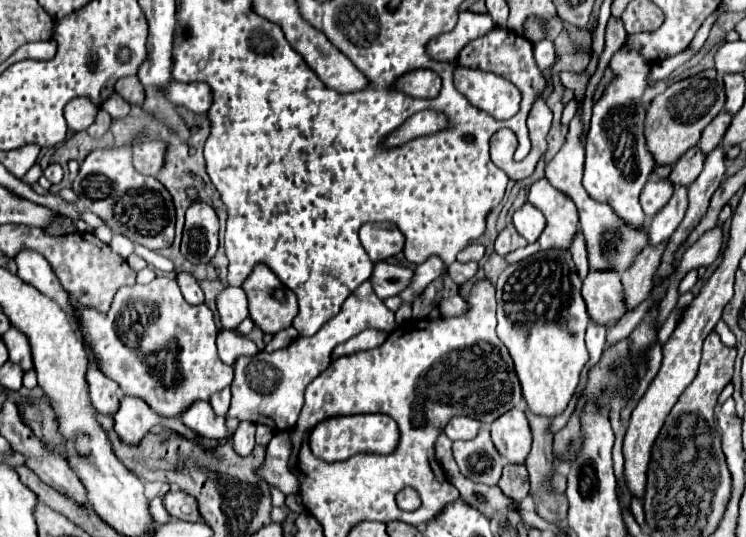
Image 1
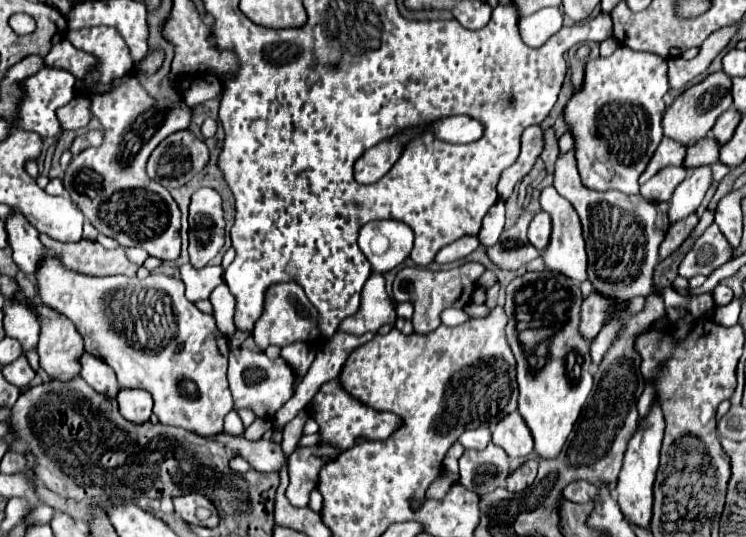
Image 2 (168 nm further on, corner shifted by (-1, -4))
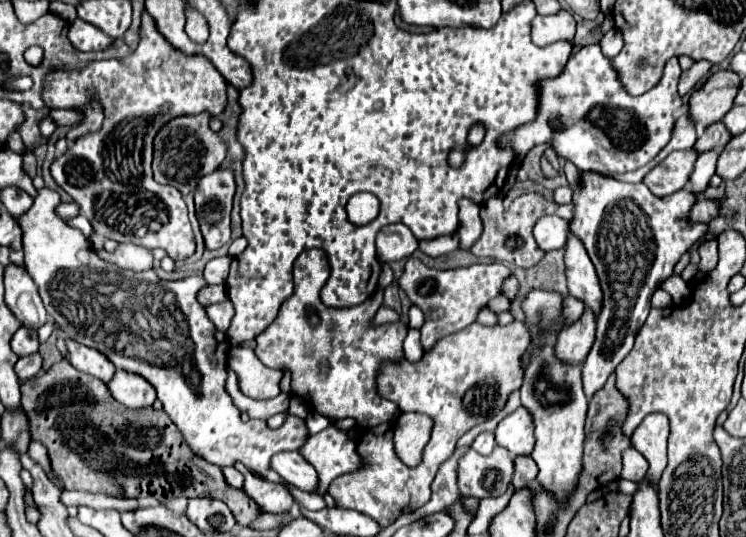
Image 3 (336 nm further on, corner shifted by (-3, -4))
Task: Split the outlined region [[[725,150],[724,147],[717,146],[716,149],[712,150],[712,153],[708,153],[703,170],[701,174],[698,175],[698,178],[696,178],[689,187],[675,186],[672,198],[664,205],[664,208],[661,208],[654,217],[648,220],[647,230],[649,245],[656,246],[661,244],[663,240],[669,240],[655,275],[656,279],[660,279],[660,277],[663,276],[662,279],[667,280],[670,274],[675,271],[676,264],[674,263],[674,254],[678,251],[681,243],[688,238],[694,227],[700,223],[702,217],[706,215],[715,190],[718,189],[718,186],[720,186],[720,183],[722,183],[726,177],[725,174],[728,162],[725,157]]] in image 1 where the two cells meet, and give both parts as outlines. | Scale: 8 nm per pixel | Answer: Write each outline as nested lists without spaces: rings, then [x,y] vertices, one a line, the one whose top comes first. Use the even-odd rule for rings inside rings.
[[[717,146],[712,153],[706,155],[706,160],[701,174],[690,184],[688,189],[688,209],[682,223],[679,224],[676,231],[673,232],[669,239],[666,251],[662,255],[660,266],[655,275],[656,279],[667,280],[670,274],[675,271],[674,254],[678,251],[681,243],[688,238],[690,232],[702,217],[706,215],[710,200],[718,189],[720,183],[725,179],[727,171],[727,159],[725,157],[725,148]]]
[[[675,186],[672,198],[648,220],[649,245],[656,246],[663,240],[669,240],[682,223],[688,209],[688,189],[686,186]]]

